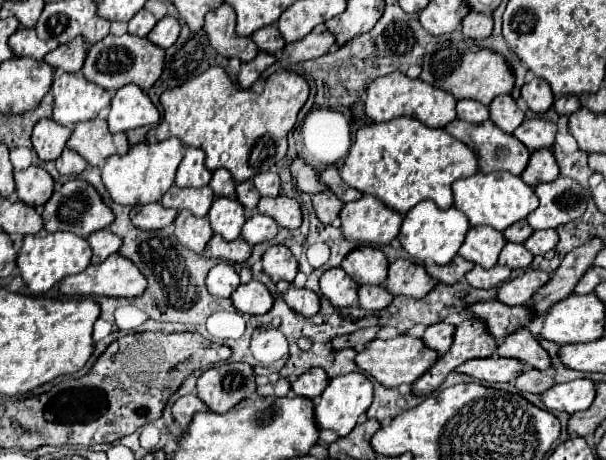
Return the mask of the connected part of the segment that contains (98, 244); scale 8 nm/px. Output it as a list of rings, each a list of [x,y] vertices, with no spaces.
[[[95,231],[87,237],[87,241],[93,249],[93,259],[91,259],[93,265],[105,261],[109,255],[117,253],[117,249],[121,247],[121,239],[117,235],[113,235],[111,231]]]

